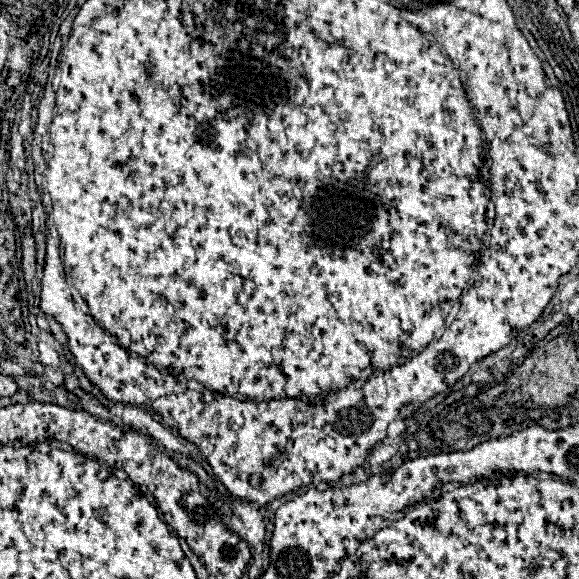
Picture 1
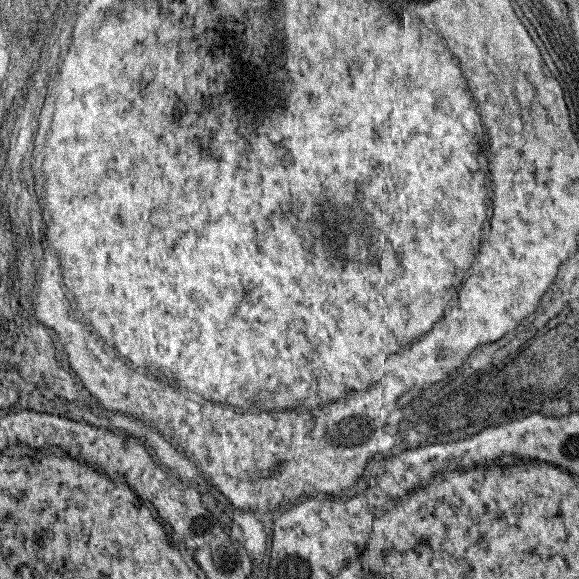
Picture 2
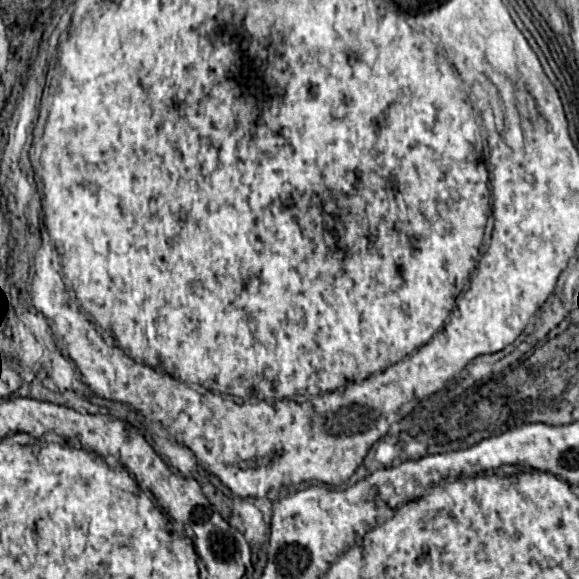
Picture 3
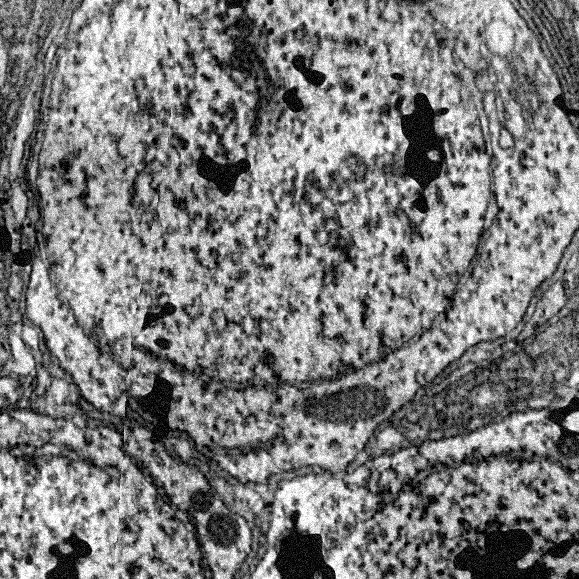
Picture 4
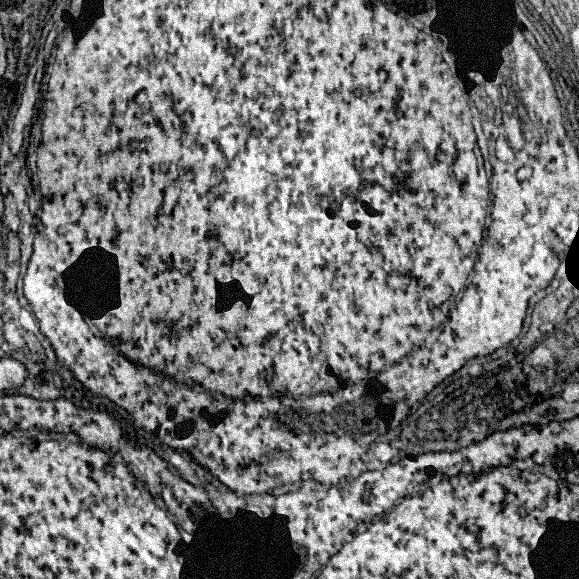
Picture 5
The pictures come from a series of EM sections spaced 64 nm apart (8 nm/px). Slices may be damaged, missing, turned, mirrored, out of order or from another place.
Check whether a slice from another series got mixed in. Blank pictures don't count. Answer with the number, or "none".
none

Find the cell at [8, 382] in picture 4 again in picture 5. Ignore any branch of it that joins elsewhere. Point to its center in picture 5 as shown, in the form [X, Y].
[9, 374]

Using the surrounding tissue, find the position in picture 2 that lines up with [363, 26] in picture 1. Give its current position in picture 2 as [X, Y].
[363, 37]

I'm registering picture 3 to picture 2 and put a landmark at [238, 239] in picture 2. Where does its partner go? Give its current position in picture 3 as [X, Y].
[238, 228]

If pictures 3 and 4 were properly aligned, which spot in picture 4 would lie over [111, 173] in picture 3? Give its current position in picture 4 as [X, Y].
[110, 187]

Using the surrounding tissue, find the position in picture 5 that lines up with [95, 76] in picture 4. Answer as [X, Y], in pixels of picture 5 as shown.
[96, 62]

